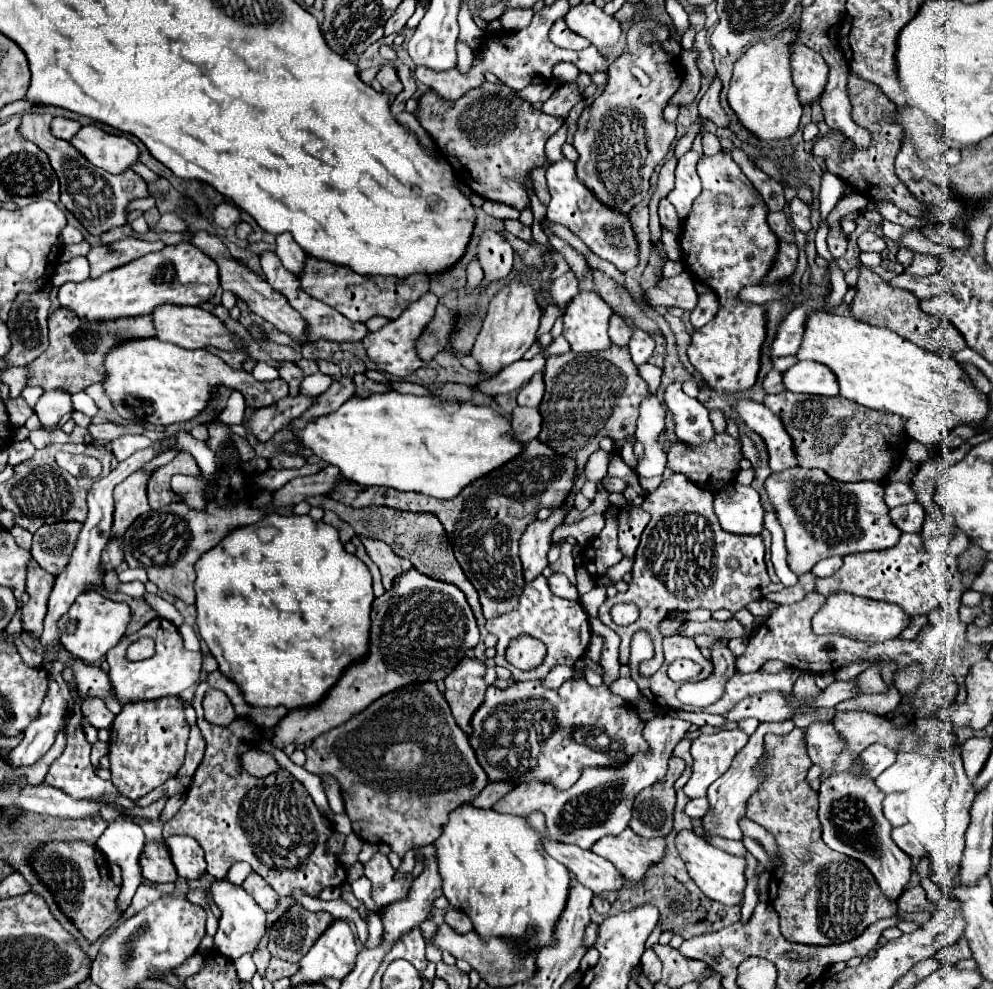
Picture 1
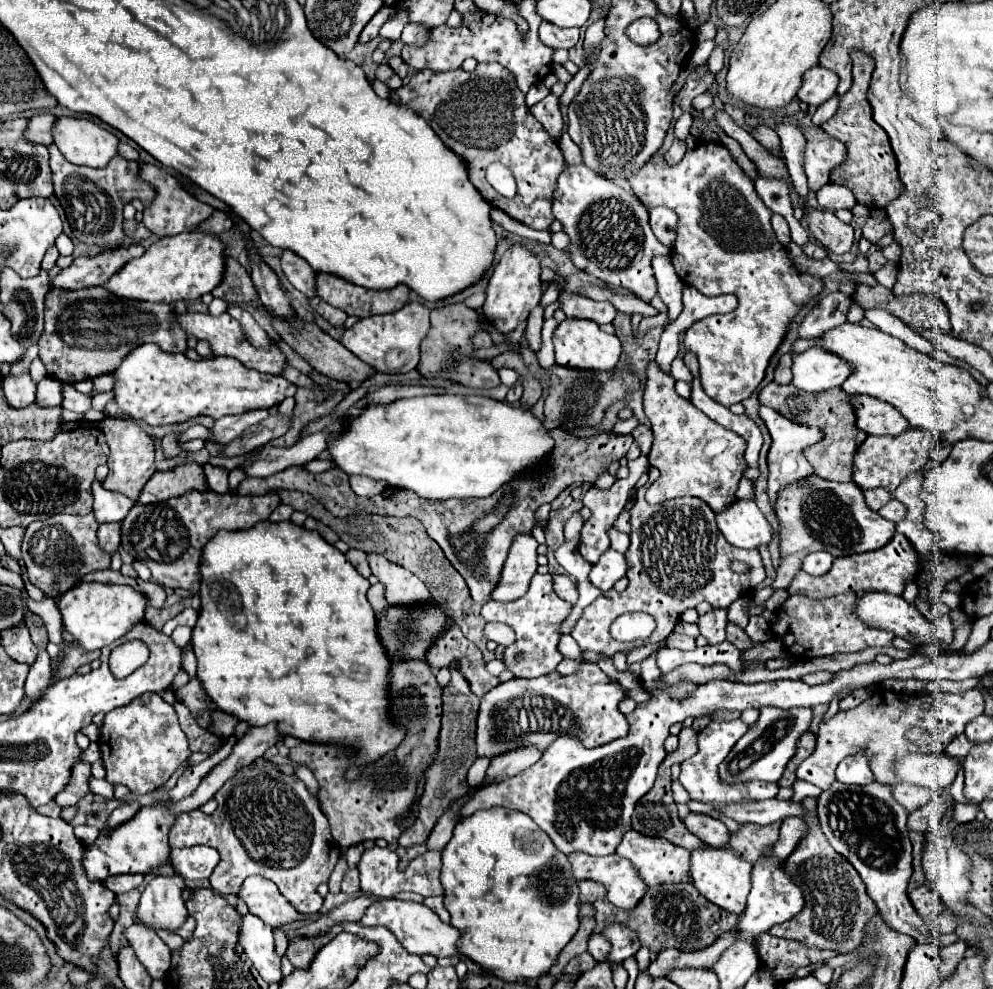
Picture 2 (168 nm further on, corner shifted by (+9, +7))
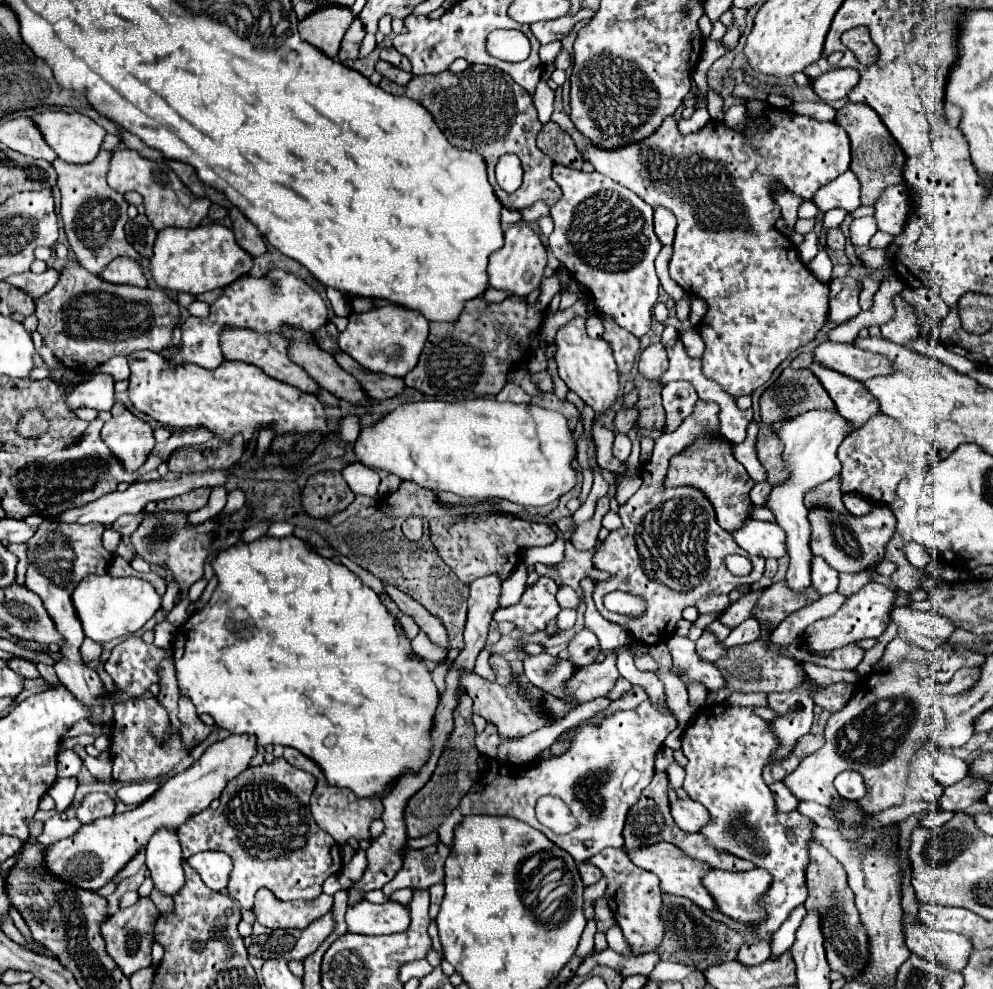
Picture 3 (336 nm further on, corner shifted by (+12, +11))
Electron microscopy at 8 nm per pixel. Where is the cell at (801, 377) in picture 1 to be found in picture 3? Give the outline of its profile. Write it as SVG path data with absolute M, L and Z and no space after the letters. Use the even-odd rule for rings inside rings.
M836 342L820 344L814 350L814 362L820 362L860 382L874 376L890 376L894 370L892 368L894 364L882 354L856 348L854 344L836 344Z

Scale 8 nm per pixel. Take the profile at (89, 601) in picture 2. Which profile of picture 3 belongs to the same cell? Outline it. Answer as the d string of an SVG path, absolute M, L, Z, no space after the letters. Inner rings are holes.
M90 574L80 580L72 592L72 602L82 620L84 634L96 642L110 642L138 632L160 608L162 598L154 586L142 578L114 578L110 574Z

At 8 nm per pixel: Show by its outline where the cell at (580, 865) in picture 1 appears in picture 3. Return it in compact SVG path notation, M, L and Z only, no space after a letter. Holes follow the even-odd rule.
M606 848L604 852L592 856L588 860L590 864L598 866L608 880L606 888L606 898L616 914L616 922L624 932L624 938L630 946L632 956L640 956L646 952L658 952L662 938L664 938L664 922L660 916L662 910L662 890L660 890L660 880L642 868L636 868L628 854L620 848Z

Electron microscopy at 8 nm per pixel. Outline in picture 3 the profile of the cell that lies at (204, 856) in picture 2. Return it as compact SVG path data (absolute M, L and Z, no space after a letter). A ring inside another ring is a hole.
M200 852L186 862L202 876L208 888L214 892L226 890L232 872L232 860L224 852Z

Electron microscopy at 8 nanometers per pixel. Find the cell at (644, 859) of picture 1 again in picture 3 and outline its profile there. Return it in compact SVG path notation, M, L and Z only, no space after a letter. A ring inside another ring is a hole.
M654 844L652 848L636 848L636 852L630 852L632 862L648 872L654 872L660 878L660 888L666 894L674 894L674 896L684 896L688 900L692 900L694 904L698 904L704 910L716 910L716 902L710 896L710 892L704 888L702 878L706 872L712 870L710 864L704 864L700 860L690 858L688 854L684 854L680 848L676 848L674 844Z

